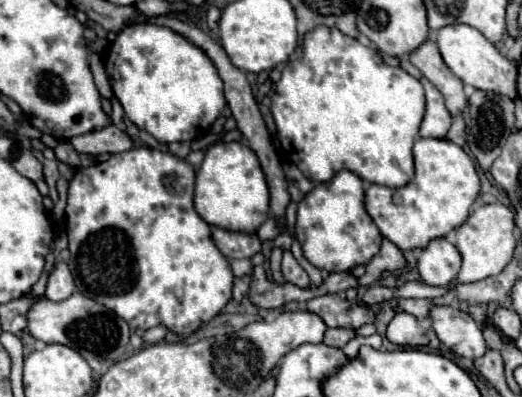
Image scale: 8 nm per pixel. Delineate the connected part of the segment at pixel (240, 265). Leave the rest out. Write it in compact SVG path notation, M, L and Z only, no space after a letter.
M235 259L235 261L231 263L231 267L233 267L233 273L235 273L237 277L241 277L241 275L251 275L251 273L253 273L251 259Z

